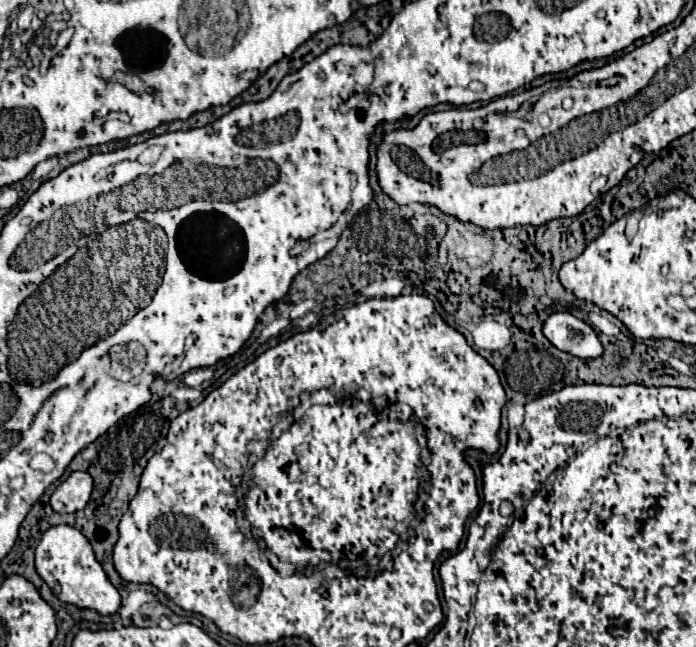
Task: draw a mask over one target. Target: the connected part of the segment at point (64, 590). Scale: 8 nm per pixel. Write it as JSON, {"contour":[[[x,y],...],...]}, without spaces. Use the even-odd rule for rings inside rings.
{"contour":[[[57,524],[43,532],[43,538],[35,550],[35,566],[41,578],[55,592],[55,596],[59,596],[59,600],[67,604],[75,604],[79,608],[93,608],[99,614],[115,614],[121,606],[121,596],[117,588],[109,582],[99,560],[95,558],[91,542],[75,526]]]}

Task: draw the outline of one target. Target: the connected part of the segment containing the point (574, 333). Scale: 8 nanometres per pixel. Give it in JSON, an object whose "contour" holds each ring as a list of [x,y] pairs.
{"contour":[[[555,312],[543,322],[545,338],[559,350],[579,358],[597,358],[603,354],[603,346],[583,320],[569,312]]]}

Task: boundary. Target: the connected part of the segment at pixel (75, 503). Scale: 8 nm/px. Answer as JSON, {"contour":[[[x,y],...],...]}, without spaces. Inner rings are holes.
{"contour":[[[73,472],[65,482],[51,494],[51,508],[55,512],[77,512],[83,510],[93,492],[93,478],[89,472]]]}

